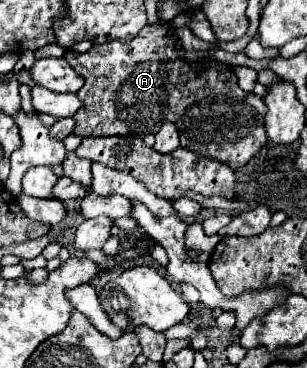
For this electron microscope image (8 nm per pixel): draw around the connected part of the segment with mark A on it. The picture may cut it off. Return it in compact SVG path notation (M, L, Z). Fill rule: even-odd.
M160 19L152 25L146 25L134 41L110 41L102 45L92 45L88 53L72 53L66 51L64 59L86 79L84 89L76 93L84 99L86 109L76 113L76 129L74 133L80 137L100 137L100 135L124 135L132 133L136 137L146 137L150 133L158 133L160 127L170 121L178 127L180 139L186 149L216 159L230 169L244 167L266 143L266 129L264 129L264 101L252 93L246 93L238 87L236 75L228 69L226 63L218 63L214 59L204 59L204 77L198 75L198 63L186 61L182 53L174 51L176 39L172 37L174 27Z

